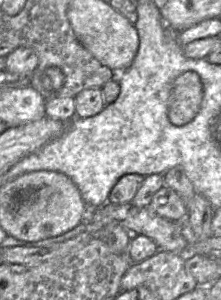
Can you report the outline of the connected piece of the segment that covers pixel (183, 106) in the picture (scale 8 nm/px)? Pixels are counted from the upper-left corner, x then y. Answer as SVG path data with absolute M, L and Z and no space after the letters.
M193 71L181 73L174 81L171 91L168 118L175 126L191 122L200 110L203 85L199 75Z

